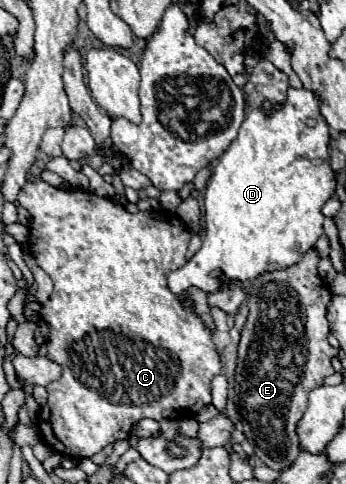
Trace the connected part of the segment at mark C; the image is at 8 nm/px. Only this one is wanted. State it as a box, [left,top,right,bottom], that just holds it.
[18,179,222,459]

